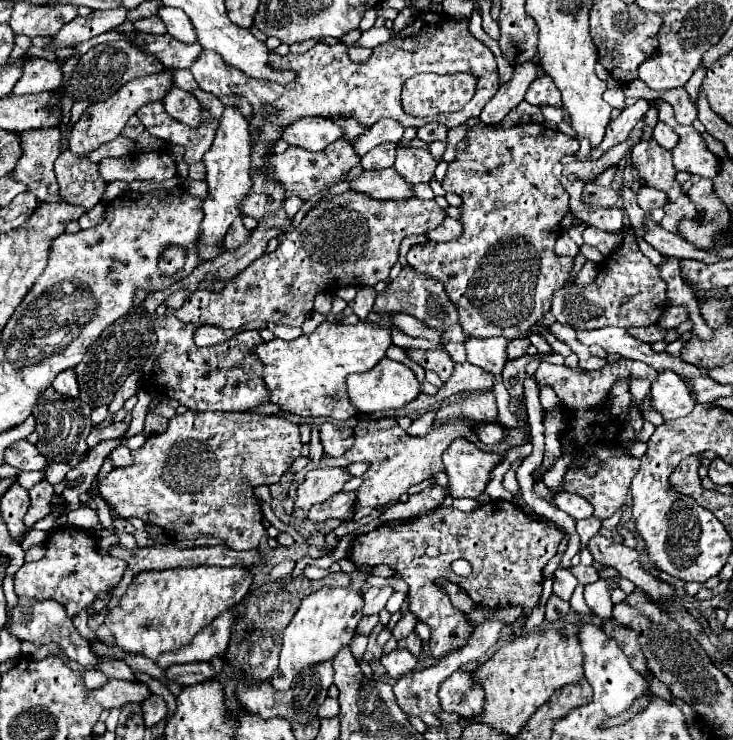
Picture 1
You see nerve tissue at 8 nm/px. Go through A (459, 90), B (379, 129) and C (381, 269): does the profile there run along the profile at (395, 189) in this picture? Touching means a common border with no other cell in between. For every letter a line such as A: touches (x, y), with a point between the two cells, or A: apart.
A: apart
B: apart
C: touches (380, 199)

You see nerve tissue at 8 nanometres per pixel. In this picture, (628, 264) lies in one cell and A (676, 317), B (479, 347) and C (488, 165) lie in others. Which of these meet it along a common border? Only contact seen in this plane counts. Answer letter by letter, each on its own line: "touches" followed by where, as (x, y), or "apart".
A: touches (662, 315)
B: apart
C: touches (552, 297)

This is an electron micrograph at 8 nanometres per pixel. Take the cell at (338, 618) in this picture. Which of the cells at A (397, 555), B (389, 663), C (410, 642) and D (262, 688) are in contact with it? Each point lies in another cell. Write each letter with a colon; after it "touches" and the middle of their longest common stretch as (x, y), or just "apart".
A: apart
B: apart
C: apart
D: touches (296, 676)

